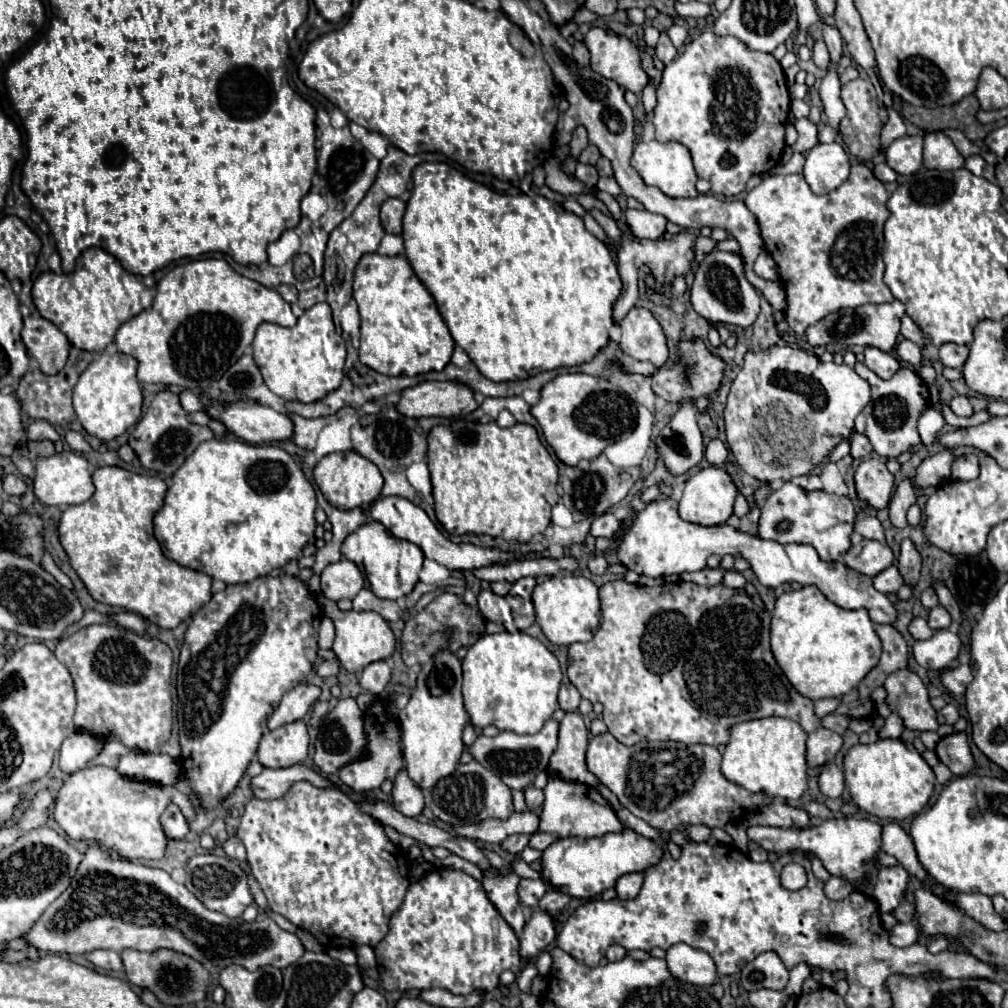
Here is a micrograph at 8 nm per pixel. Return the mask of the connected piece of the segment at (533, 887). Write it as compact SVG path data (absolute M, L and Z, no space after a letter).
M521 880L519 882L519 898L521 898L521 904L527 906L527 908L537 908L541 896L545 894L545 884L543 880Z

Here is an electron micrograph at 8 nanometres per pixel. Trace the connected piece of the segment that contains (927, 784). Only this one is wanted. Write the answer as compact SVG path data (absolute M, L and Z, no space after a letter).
M877 740L873 744L853 746L843 760L845 786L851 794L851 800L877 818L905 820L919 814L935 788L935 774L923 756L903 740Z

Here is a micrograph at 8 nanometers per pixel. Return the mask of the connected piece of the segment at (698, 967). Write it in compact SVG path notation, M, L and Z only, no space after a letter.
M675 944L667 950L667 966L673 976L697 984L697 986L711 986L717 978L715 962L703 950L695 950L687 944Z

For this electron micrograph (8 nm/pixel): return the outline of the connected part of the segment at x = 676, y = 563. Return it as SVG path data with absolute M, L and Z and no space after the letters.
M673 498L655 500L635 514L633 524L627 530L619 528L613 534L613 546L617 550L619 562L637 574L657 578L657 576L703 570L711 554L741 556L751 564L751 570L755 572L755 576L763 586L777 588L783 582L791 582L791 580L803 586L815 584L833 604L847 610L865 608L873 622L893 624L895 608L887 600L887 596L873 588L873 580L869 576L849 568L845 562L841 560L825 562L819 558L817 550L809 544L779 544L775 540L763 540L759 536L735 530L727 524L701 526L701 524L685 522L679 516L677 506L679 502Z

